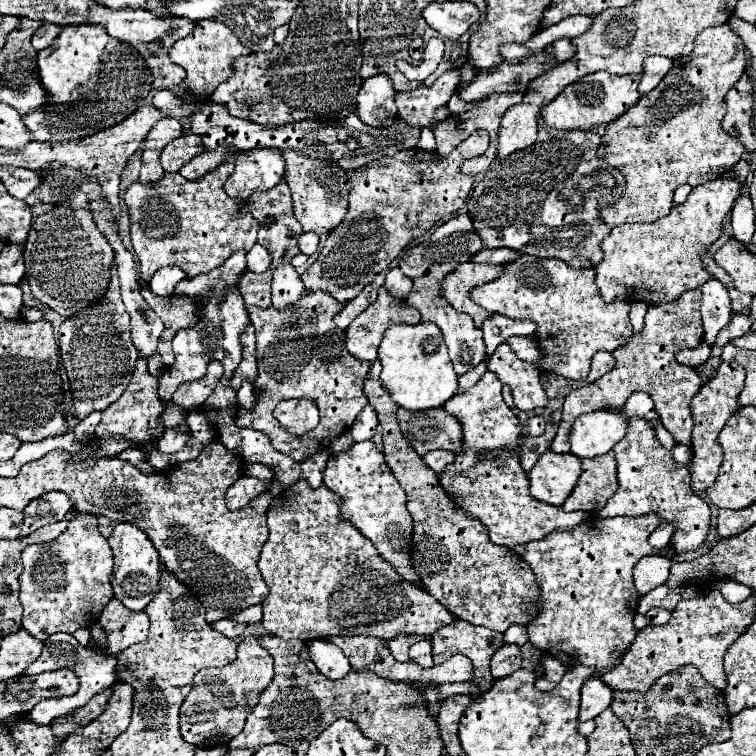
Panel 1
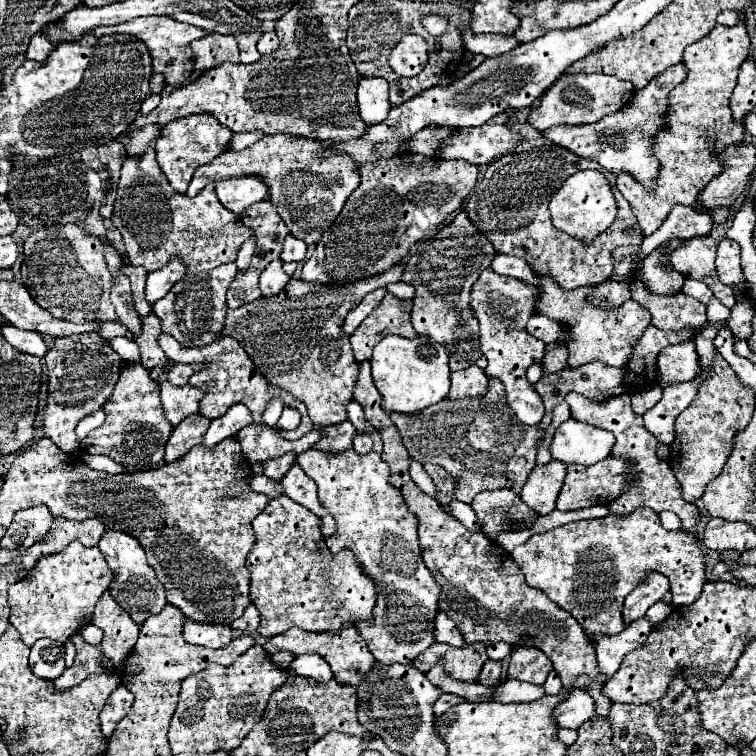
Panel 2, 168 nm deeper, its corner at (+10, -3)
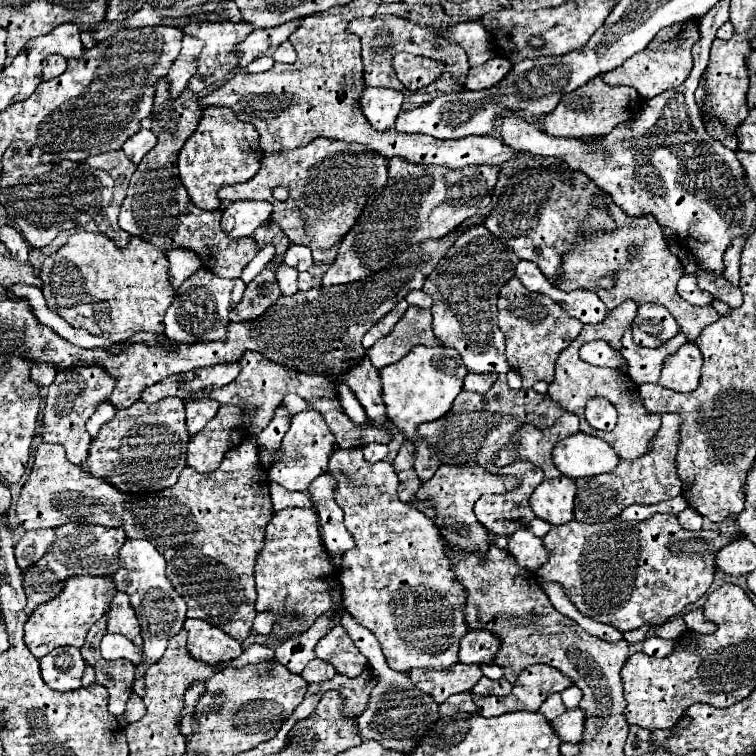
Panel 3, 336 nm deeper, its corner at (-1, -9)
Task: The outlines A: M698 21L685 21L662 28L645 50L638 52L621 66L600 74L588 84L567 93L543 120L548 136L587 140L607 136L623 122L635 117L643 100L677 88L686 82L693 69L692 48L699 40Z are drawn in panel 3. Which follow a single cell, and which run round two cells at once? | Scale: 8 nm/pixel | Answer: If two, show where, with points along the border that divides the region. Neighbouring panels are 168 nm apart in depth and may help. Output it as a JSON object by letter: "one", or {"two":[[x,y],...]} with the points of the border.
{"A":{"two":[[600,75],[606,83],[630,85],[643,99]]}}

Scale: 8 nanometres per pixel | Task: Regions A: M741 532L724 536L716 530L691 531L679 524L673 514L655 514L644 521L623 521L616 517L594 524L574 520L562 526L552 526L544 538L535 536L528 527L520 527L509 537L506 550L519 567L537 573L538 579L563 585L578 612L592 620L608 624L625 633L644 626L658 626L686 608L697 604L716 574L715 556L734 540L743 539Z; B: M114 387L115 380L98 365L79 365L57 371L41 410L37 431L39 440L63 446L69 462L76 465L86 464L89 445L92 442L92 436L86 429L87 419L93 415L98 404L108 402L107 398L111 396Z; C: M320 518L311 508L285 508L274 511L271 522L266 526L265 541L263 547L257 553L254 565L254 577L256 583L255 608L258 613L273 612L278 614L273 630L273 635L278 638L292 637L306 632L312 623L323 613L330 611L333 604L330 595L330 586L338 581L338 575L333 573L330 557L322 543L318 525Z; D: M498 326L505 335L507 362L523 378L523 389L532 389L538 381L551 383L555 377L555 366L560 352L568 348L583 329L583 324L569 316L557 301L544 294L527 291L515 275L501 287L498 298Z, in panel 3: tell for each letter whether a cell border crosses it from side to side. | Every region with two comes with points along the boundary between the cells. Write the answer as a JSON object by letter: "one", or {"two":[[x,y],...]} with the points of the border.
{"A":{"two":[[542,538],[542,543],[547,551],[547,560],[536,572]]},"B":"one","C":"one","D":"one"}

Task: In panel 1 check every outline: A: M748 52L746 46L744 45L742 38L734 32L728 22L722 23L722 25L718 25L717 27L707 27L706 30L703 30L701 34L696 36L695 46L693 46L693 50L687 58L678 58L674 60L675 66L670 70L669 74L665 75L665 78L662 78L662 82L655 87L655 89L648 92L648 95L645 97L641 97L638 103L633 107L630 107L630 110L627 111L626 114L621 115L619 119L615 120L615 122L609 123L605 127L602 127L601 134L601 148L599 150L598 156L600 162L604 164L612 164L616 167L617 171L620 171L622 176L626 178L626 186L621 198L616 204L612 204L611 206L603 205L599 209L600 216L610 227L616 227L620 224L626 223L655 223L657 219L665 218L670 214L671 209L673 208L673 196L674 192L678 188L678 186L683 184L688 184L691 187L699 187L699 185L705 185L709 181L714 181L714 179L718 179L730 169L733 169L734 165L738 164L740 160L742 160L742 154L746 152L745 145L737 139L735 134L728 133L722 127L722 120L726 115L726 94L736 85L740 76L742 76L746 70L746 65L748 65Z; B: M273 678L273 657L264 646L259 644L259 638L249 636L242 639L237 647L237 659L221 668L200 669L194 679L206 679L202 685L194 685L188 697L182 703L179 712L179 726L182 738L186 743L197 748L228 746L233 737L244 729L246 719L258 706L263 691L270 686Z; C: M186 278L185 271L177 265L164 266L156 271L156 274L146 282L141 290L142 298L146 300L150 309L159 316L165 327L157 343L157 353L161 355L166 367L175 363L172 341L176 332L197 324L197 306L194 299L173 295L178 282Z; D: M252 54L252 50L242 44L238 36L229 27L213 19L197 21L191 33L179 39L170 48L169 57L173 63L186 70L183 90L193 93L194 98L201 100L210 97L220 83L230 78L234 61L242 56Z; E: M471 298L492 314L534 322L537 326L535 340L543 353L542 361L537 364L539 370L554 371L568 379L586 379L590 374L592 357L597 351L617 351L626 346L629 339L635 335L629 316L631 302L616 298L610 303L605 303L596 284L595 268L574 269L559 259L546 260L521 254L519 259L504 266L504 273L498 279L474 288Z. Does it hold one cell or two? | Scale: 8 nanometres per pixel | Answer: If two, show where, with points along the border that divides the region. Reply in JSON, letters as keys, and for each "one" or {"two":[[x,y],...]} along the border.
{"A":"one","B":"one","C":{"two":[[145,285],[160,296],[173,295]]},"D":"one","E":"one"}

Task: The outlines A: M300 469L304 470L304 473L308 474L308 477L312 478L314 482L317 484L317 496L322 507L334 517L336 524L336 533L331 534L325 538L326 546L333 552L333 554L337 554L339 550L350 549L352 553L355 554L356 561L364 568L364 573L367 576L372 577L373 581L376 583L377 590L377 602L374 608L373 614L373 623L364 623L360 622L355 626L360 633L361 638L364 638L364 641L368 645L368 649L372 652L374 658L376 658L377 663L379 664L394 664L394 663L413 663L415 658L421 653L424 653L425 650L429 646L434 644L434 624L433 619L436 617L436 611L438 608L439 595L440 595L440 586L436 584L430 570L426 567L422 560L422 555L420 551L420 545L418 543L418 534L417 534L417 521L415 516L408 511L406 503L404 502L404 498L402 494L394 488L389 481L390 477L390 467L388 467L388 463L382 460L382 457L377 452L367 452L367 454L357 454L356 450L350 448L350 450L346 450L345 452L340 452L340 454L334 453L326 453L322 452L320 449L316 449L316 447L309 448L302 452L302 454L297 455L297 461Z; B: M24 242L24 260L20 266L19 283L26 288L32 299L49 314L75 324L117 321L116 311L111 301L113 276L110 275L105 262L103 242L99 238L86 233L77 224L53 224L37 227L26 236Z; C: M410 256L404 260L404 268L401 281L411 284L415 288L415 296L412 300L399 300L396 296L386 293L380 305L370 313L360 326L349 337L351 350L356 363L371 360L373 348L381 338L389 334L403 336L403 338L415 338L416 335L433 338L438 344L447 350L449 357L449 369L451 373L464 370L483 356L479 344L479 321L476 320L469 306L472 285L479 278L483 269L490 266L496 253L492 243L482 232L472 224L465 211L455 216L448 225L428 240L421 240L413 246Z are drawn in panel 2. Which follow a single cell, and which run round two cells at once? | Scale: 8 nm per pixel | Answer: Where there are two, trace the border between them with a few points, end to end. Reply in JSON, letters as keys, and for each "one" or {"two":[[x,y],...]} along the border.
{"A":"one","B":"one","C":{"two":[[411,300],[410,322],[417,334]]}}

